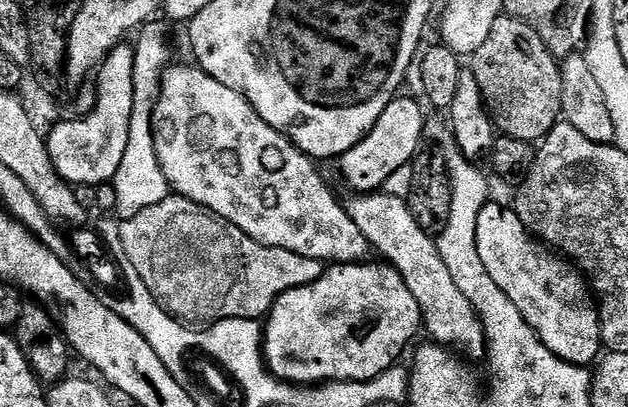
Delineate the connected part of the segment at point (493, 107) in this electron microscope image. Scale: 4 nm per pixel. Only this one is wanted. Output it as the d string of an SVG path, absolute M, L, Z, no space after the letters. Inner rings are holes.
M501 16L492 25L488 38L472 55L472 69L479 82L485 113L490 114L499 135L511 133L506 114L511 110L510 122L518 130L530 134L534 126L549 128L563 117L562 71L554 53L527 22L518 18ZM534 109L538 114L526 115L525 110Z

